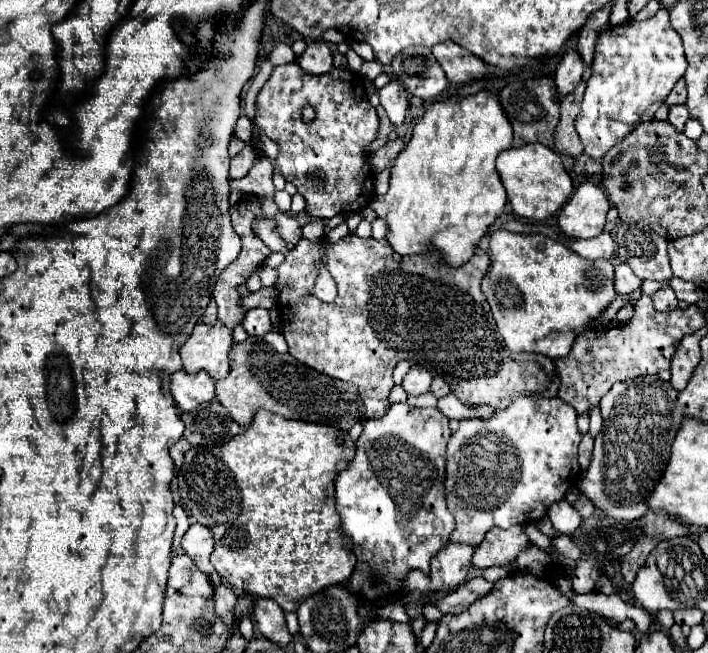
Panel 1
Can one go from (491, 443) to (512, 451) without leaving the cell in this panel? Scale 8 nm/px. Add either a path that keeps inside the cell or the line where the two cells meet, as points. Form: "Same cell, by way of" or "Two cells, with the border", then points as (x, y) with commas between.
Same cell, by way of (500, 449)

